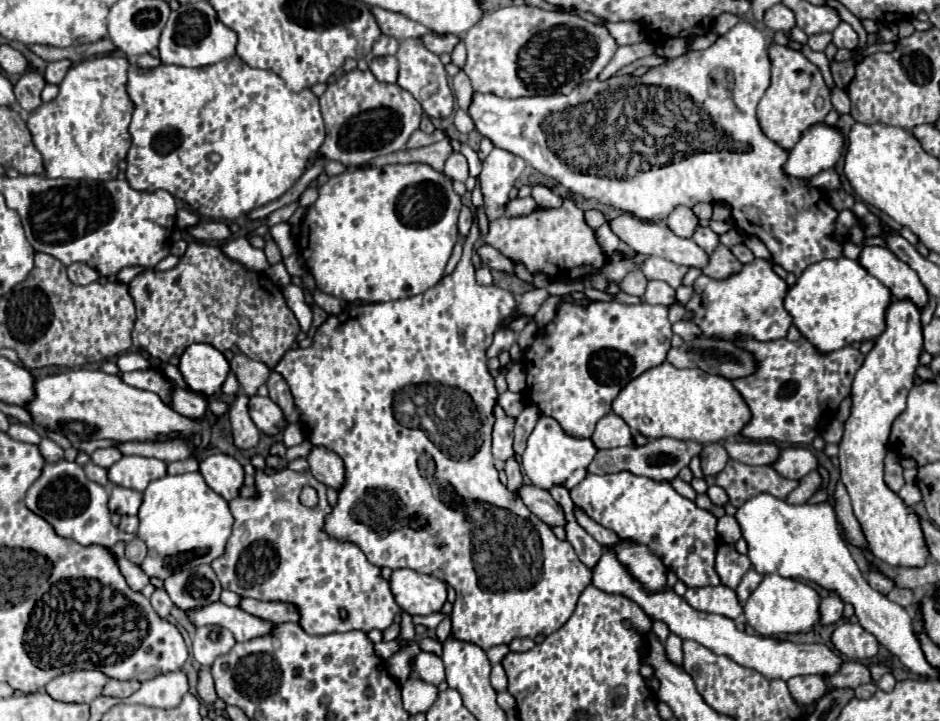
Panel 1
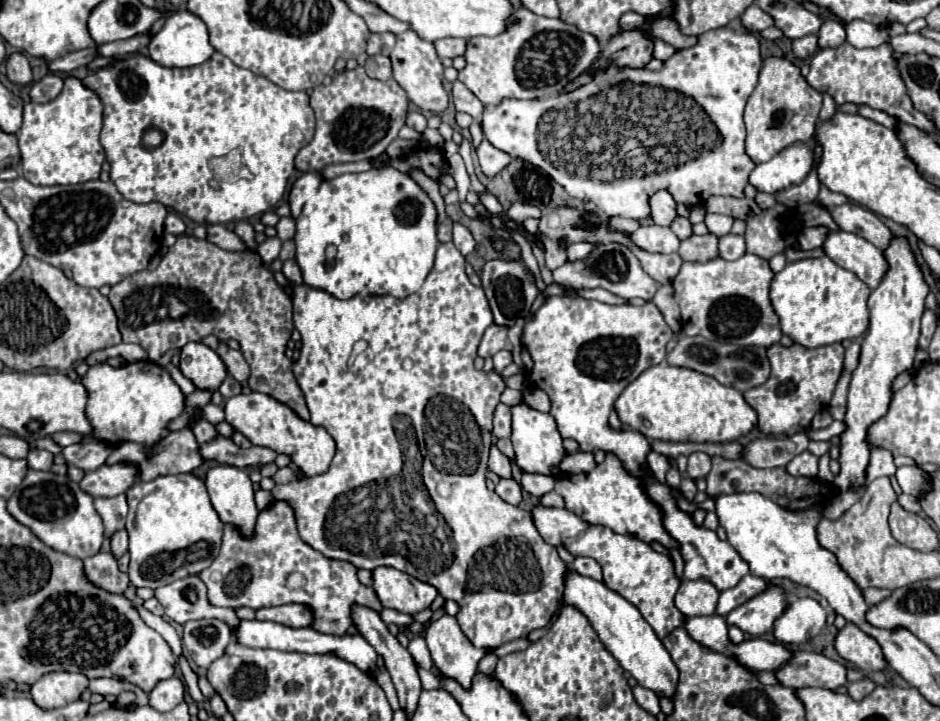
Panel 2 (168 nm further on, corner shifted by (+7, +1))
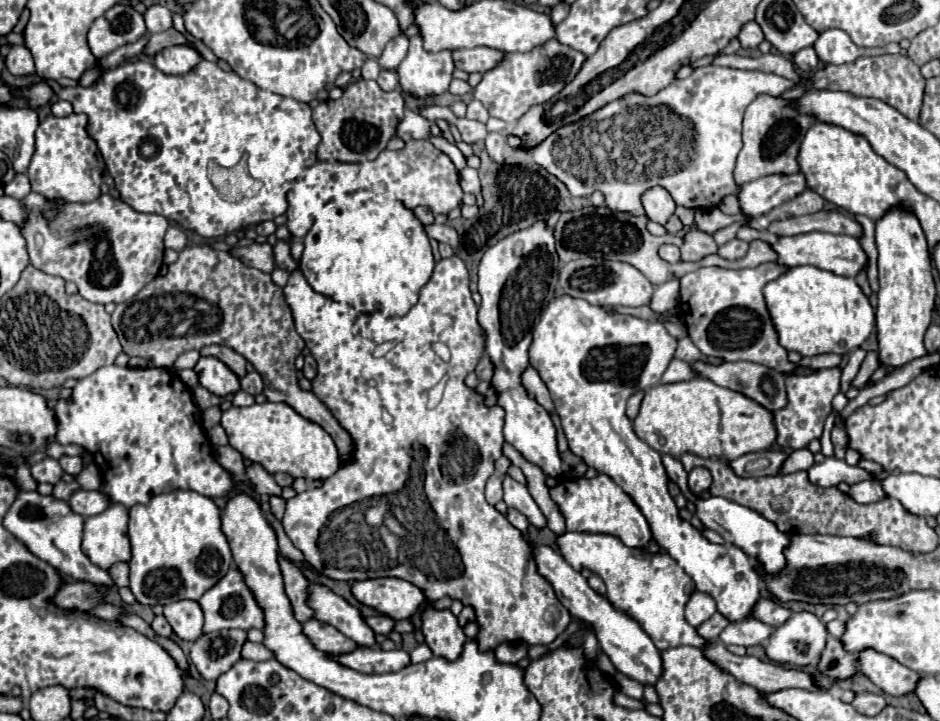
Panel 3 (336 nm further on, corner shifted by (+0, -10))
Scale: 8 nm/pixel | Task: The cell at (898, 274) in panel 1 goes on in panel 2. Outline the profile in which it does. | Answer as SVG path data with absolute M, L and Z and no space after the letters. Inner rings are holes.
M829 232L823 250L841 268L857 274L871 290L881 284L881 276L889 270L885 254L851 232Z

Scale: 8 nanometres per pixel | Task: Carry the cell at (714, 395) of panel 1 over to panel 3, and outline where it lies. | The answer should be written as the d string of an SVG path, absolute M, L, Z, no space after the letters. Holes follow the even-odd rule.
M704 377L682 383L656 385L646 391L638 417L634 419L636 435L658 453L680 457L692 453L698 457L738 459L752 451L764 451L776 441L772 411L764 409L746 395L720 387Z

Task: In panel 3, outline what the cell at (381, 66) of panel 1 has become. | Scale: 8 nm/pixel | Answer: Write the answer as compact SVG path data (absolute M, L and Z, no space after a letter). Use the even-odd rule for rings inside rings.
M382 69L376 83L384 89L384 91L394 91L398 87L398 75L394 71L388 71L388 69Z

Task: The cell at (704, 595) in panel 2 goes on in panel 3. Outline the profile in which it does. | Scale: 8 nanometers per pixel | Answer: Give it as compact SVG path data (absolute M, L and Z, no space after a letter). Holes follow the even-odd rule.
M696 591L690 601L686 603L686 611L684 611L684 617L686 621L692 625L692 627L698 627L702 625L704 621L708 621L712 615L716 613L716 603L710 595L702 593L702 591Z

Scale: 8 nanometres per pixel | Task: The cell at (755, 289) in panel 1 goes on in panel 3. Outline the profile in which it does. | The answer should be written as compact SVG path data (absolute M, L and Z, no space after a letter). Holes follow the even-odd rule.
M762 263L754 269L722 269L722 267L702 267L680 279L680 313L690 329L692 343L704 353L722 357L724 361L752 361L772 367L780 373L788 373L796 367L812 369L832 369L840 367L840 355L816 355L802 359L798 365L790 363L786 349L778 343L772 319L766 309L762 289L766 283L788 271L788 267L778 263Z

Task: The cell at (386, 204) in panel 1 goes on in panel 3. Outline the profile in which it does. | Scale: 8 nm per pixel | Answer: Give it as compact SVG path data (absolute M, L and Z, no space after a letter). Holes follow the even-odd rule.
M356 191L346 195L342 201L330 201L324 205L322 213L304 237L304 253L298 265L316 293L332 297L334 301L344 301L364 313L402 317L418 303L420 289L432 275L434 257L424 225L410 209L400 201L390 201L372 191Z

